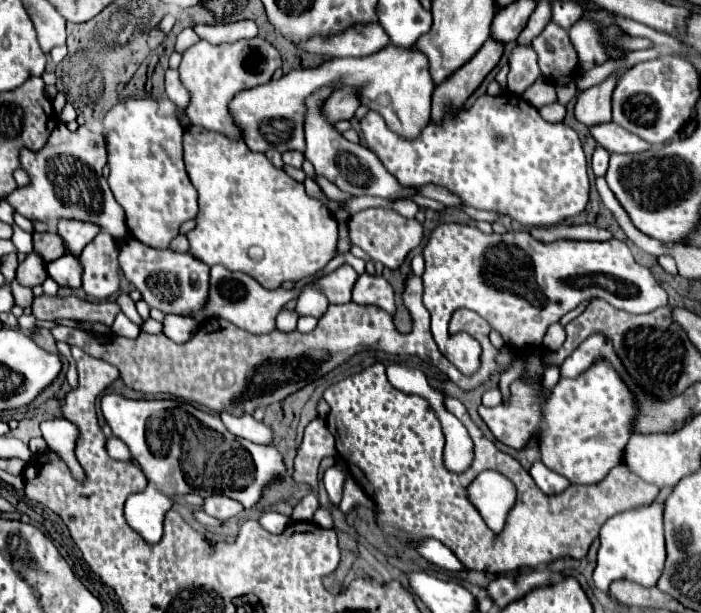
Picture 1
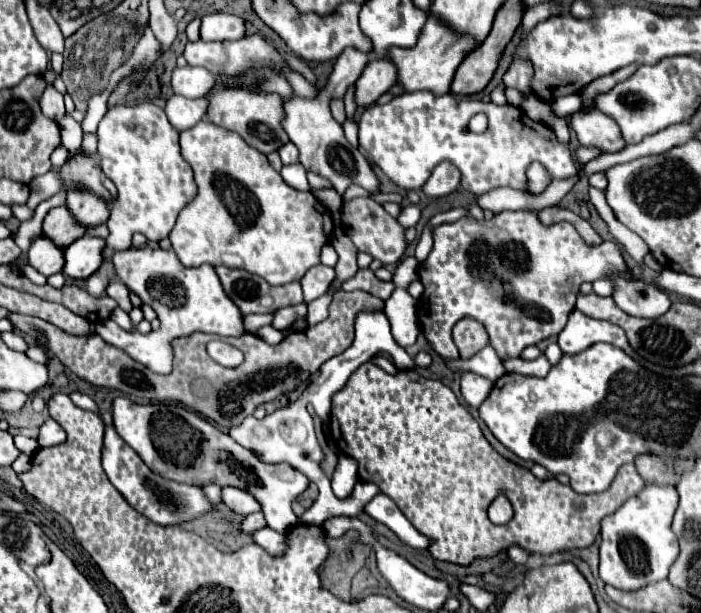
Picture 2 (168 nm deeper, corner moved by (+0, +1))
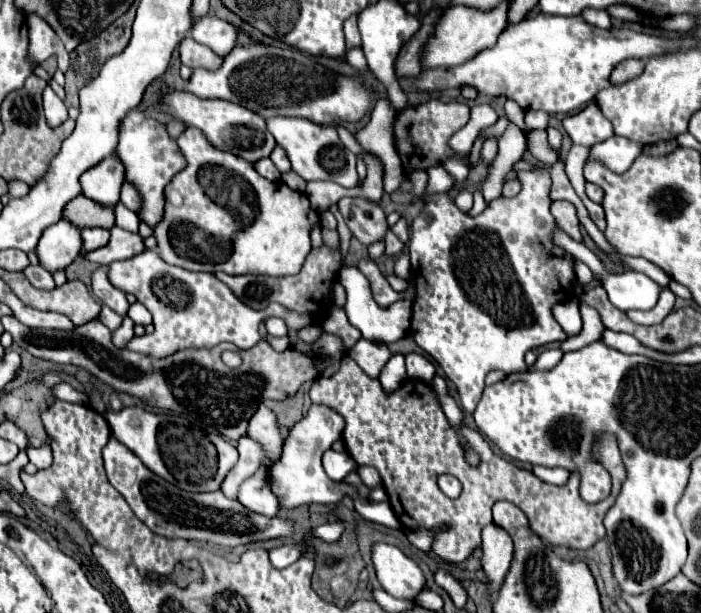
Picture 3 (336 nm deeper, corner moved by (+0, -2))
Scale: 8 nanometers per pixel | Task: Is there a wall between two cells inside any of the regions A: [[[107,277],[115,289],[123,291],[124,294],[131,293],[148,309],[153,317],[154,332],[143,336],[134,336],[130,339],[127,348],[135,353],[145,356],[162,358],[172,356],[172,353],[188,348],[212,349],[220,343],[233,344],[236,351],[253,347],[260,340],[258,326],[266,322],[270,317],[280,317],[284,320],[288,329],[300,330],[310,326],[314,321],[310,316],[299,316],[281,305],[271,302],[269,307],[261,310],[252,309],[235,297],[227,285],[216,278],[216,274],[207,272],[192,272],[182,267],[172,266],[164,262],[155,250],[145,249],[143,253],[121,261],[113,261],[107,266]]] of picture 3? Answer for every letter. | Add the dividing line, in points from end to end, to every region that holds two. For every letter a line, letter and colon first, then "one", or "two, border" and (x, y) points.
A: one

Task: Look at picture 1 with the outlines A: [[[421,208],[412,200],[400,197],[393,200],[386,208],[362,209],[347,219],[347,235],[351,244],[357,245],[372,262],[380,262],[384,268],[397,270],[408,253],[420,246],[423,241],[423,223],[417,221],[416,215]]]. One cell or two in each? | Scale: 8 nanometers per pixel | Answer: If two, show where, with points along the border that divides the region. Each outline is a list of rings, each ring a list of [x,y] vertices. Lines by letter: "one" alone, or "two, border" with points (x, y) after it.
A: two, border (390, 207), (405, 218), (414, 218)

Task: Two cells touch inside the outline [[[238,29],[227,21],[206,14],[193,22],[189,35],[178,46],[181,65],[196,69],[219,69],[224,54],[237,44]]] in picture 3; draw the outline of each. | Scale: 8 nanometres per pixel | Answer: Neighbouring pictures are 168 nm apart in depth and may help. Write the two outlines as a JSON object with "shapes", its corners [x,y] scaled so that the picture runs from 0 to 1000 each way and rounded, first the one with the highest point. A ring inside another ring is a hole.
{"shapes":[[[[294,23],[275,36],[270,57],[287,73],[298,77],[308,90],[320,95],[320,88],[331,85],[338,72],[340,47],[324,34]]],[[[271,57],[257,69],[254,85],[258,106],[268,108],[275,114],[285,109],[308,114],[312,113],[318,98],[315,91],[308,90],[294,73],[280,69]]]]}

